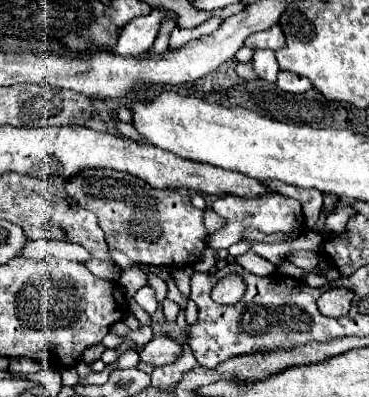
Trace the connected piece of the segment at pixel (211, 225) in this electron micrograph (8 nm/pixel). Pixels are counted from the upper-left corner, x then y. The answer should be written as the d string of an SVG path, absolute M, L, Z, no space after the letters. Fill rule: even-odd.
M205 210L205 230L209 234L221 230L225 226L225 220L221 220L221 216L217 216L213 210Z

